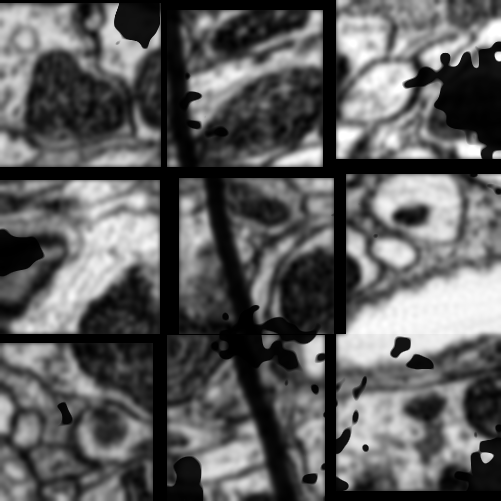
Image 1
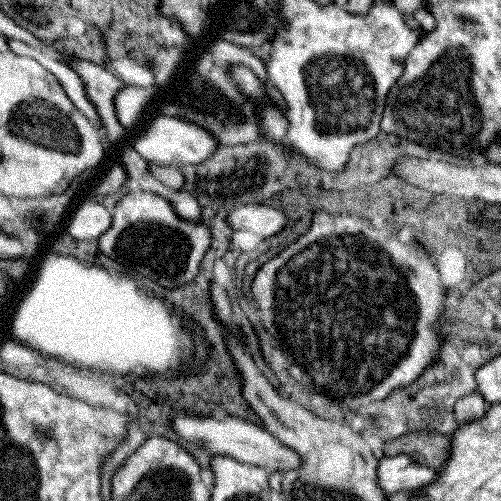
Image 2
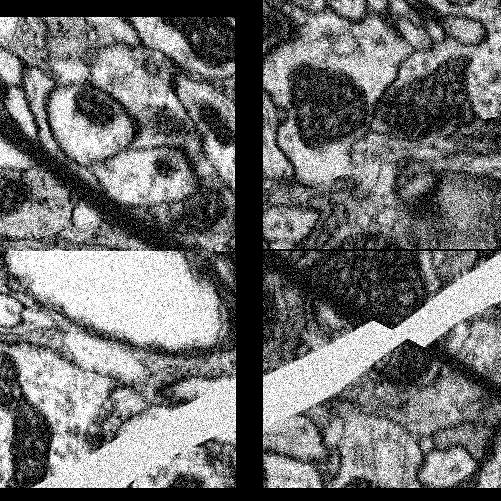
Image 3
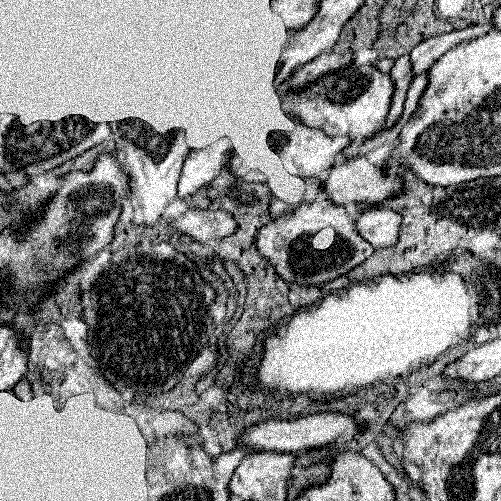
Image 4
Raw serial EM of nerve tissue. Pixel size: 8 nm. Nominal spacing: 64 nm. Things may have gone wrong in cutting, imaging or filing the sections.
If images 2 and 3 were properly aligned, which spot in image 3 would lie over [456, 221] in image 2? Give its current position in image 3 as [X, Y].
[470, 203]

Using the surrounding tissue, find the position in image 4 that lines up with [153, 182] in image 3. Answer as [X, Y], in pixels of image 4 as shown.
[290, 158]

